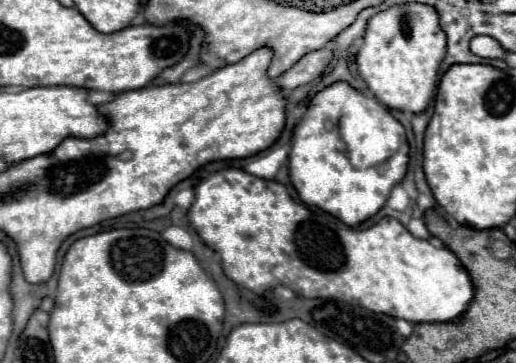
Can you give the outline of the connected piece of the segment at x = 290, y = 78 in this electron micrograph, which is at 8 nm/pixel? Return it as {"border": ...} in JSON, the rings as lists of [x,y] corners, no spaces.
{"border":[[[327,45],[323,49],[317,49],[317,51],[311,51],[305,57],[301,57],[289,71],[285,71],[277,79],[277,85],[281,89],[285,89],[285,91],[295,89],[299,85],[305,85],[305,83],[317,79],[327,69],[327,65],[331,61],[333,61],[333,49],[331,49],[331,45]]]}

